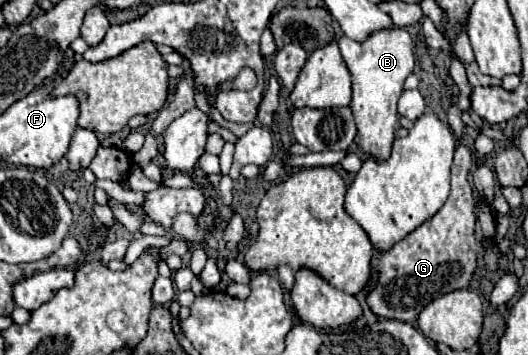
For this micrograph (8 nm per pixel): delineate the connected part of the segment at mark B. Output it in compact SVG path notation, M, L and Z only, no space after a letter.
M387 27L371 33L361 43L349 37L341 37L339 49L353 79L351 111L357 121L359 145L371 157L387 159L399 123L397 99L403 93L403 83L415 65L411 35L403 27Z

